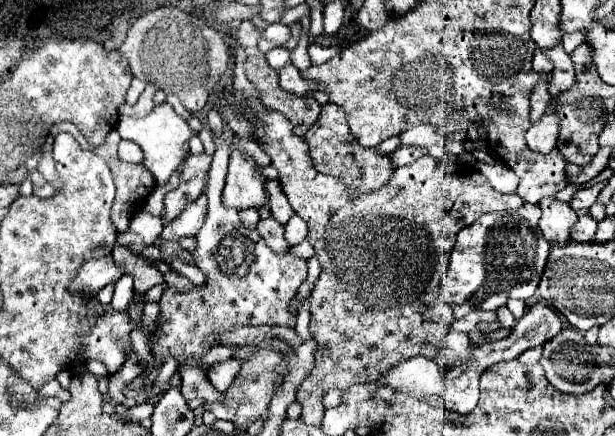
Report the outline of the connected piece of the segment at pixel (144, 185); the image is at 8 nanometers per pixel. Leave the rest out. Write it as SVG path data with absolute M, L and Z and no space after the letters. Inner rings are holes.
M114 130L102 146L96 148L98 156L108 162L108 168L116 182L116 198L112 206L112 222L118 232L128 230L130 218L140 212L156 188L156 180L152 172L144 164L126 164L118 158L118 142L120 134Z

